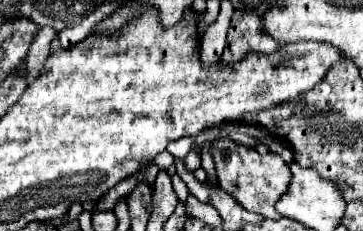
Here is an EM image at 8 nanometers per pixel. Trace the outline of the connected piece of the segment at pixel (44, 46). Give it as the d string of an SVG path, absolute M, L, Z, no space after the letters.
M40 28L40 30L36 32L36 36L34 36L34 40L32 40L32 46L30 46L30 50L28 50L28 56L26 56L26 58L30 58L30 62L32 62L32 66L28 66L28 74L30 74L32 78L40 72L40 68L42 68L44 62L46 62L46 58L50 56L50 42L52 42L56 36L58 36L58 32L56 32L54 28Z

